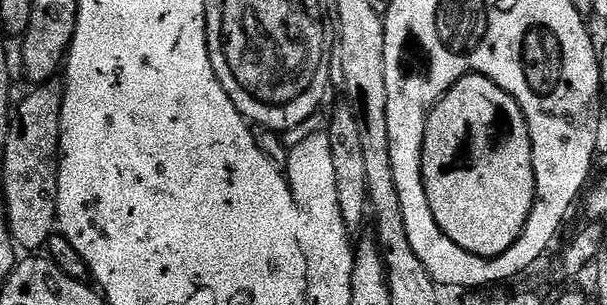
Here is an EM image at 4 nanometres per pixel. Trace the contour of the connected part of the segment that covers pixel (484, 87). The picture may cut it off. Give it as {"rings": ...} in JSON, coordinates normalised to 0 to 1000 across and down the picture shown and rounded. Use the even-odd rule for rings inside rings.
{"rings":[[[769,239],[750,266],[705,374],[692,570],[699,590],[699,636],[708,666],[708,705],[715,705],[715,731],[722,731],[743,790],[755,797],[761,823],[789,843],[827,836],[827,823],[842,810],[863,754],[883,649],[876,472],[857,341],[807,259],[786,239]]]}

